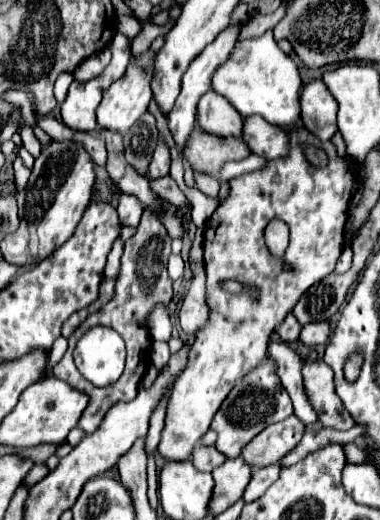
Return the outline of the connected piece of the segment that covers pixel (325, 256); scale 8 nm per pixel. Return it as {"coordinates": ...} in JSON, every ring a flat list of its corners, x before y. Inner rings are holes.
{"coordinates":[[291,128,291,130,289,130,289,154,287,154,287,156,285,156,285,158,279,158,279,160,271,160,271,162,267,162,267,166,265,166,265,168,261,168,261,170,259,170,259,172,251,172,251,174,243,174,243,176,239,176,239,178,233,178,233,180,229,180,229,186,231,186,231,190,229,190,229,196,227,196,227,200,223,200,223,202,221,202,221,204,219,204,219,206,217,206,217,210,215,210,215,212,213,212,213,216,211,216,211,218,209,218,209,220,207,220,207,228,205,228,205,234,203,234,203,262,205,262,205,272,207,272,207,294,205,294,205,302,207,302,207,306,209,306,209,320,207,320,207,322,205,322,205,326,203,326,203,328,201,328,201,330,197,330,197,334,195,334,195,342,193,342,193,344,191,344,191,350,189,350,189,360,187,360,187,366,185,366,185,370,183,370,183,372,181,372,181,376,179,376,179,378,177,378,177,382,175,382,175,388,173,388,173,394,171,394,171,400,169,400,169,404,167,404,167,418,165,418,165,428,163,428,163,432,161,432,161,442,159,442,159,446,157,446,157,450,159,450,159,454,161,454,161,456,163,456,163,458,165,458,165,460,189,460,189,458,191,458,191,452,193,452,193,446,195,446,195,444,197,444,197,442,199,442,199,438,201,438,201,436,203,436,203,434,205,434,205,432,207,432,207,430,209,430,209,424,211,424,211,420,213,420,213,416,215,416,215,412,217,412,217,408,219,408,219,406,221,406,221,402,223,402,223,400,225,400,225,396,227,396,227,392,229,392,229,390,231,390,231,388,233,388,233,386,235,386,235,382,237,382,237,380,241,380,241,378,243,378,243,376,245,376,245,374,247,374,247,372,249,372,249,370,253,370,253,368,255,368,255,366,257,366,257,364,261,364,261,360,265,360,265,356,267,356,267,346,269,346,269,338,271,338,271,334,273,334,273,332,275,332,275,328,277,328,277,326,279,326,279,324,281,324,281,322,283,322,283,320,285,320,285,316,287,316,287,314,289,314,289,312,291,312,291,310,293,310,293,306,295,306,295,304,297,304,297,300,299,300,299,298,301,298,301,294,303,294,303,292,305,292,305,290,307,290,307,288,311,288,311,286,313,286,313,284,315,284,315,282,319,282,319,280,323,280,323,278,325,278,325,276,329,276,329,274,331,274,331,272,333,272,333,270,335,270,335,264,337,264,337,260,339,260,339,256,341,256,341,252,343,252,343,244,345,244,345,236,343,236,343,230,345,230,345,222,347,222,347,210,349,210,349,204,351,204,351,198,353,198,353,192,355,192,355,190,353,190,353,188,355,188,355,184,357,184,357,168,355,168,355,166,353,166,353,162,351,162,351,160,349,160,349,158,341,158,341,156,339,156,339,154,337,154,337,150,335,150,335,146,333,146,333,142,331,142,331,140,327,140,327,142,325,142,325,144,323,144,323,142,321,142,321,140,319,140,319,138,315,138,315,136,313,136,313,134,311,134,311,132,307,132,307,130,305,130,305,128],[301,144,311,144,311,146,317,146,317,148,323,148,323,150,325,150,325,152,327,152,327,156,329,156,329,164,327,164,327,168,323,168,323,170,315,170,315,168,313,168,313,166,311,166,311,164,309,164,309,162,307,162,307,160,305,160,305,156,303,156,303,150,301,150],[273,218,279,218,279,220,283,220,283,222,285,222,285,224,287,224,287,226,289,226,289,230,291,230,291,242,289,242,289,248,287,248,287,252,285,252,285,260,287,260,287,262,289,262,289,264,291,264,291,266,293,266,293,272,285,272,285,268,283,268,283,262,281,262,281,260,279,260,279,258,275,258,275,256,273,256,273,254,271,254,271,252,269,252,269,248,267,248,267,246,265,246,265,240,263,240,263,230,265,230,265,226,267,226,267,224,269,224,269,222,271,222,271,220,273,220],[221,280,237,280,237,282,239,282,239,284,243,284,243,286,245,286,245,288,255,288,255,290,257,290,257,298,253,298,253,296,251,296,251,294,249,294,249,292,241,292,241,294,237,294,237,296,227,296,227,294,225,294,225,292,223,292,223,290,221,290,221,288,219,288,219,282,221,282]]}

